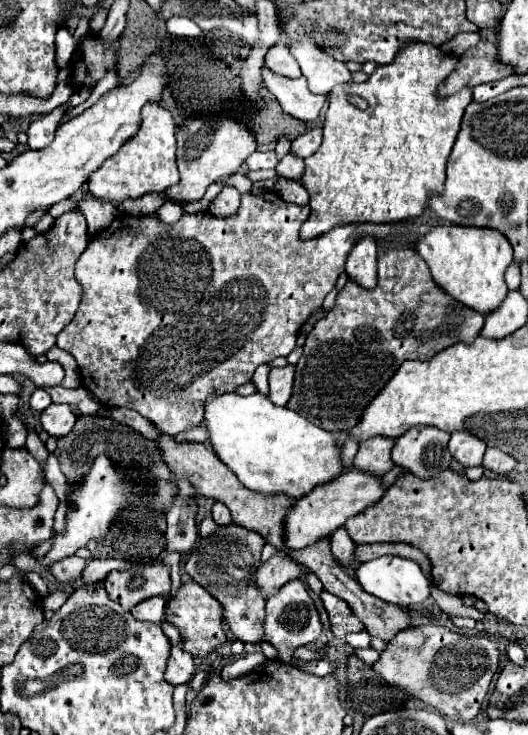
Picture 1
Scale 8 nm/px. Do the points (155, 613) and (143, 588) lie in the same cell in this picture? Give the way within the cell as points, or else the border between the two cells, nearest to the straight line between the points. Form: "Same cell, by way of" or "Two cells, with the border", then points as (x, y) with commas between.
Two cells, with the border (130, 611), (134, 606), (137, 606), (140, 602), (143, 602), (148, 598), (153, 598), (156, 596), (163, 596), (166, 598)

